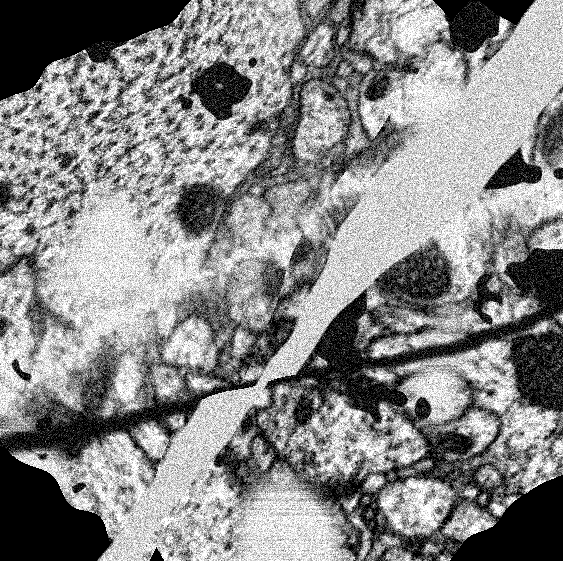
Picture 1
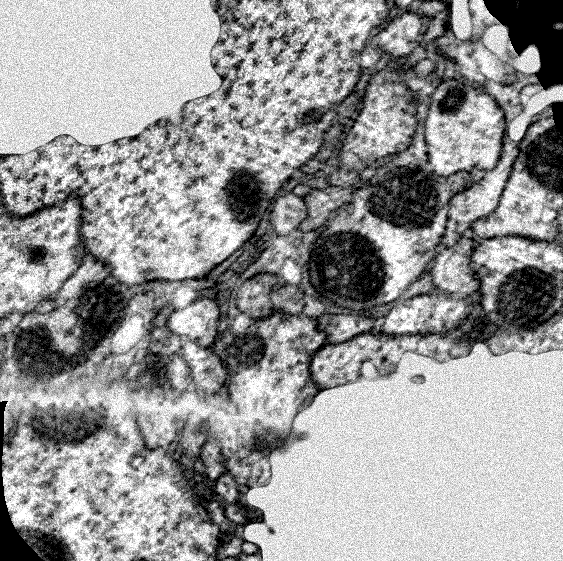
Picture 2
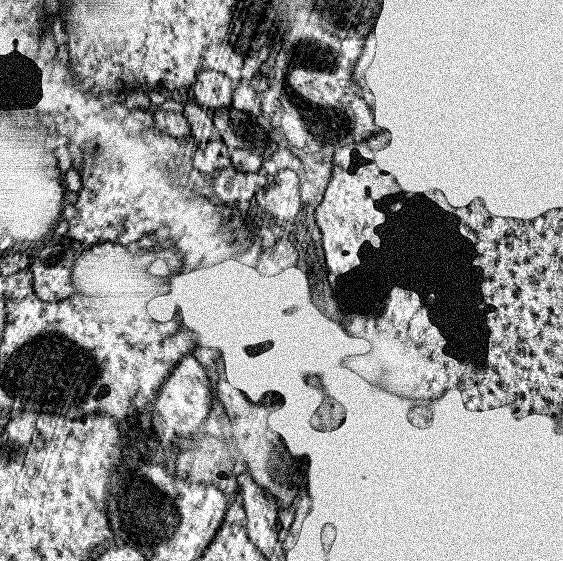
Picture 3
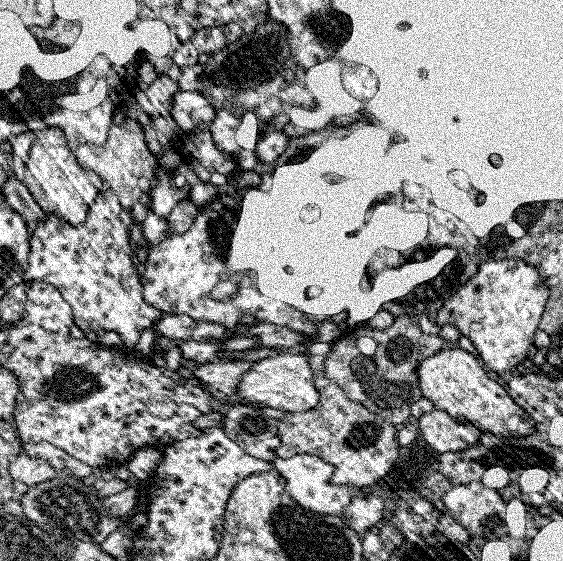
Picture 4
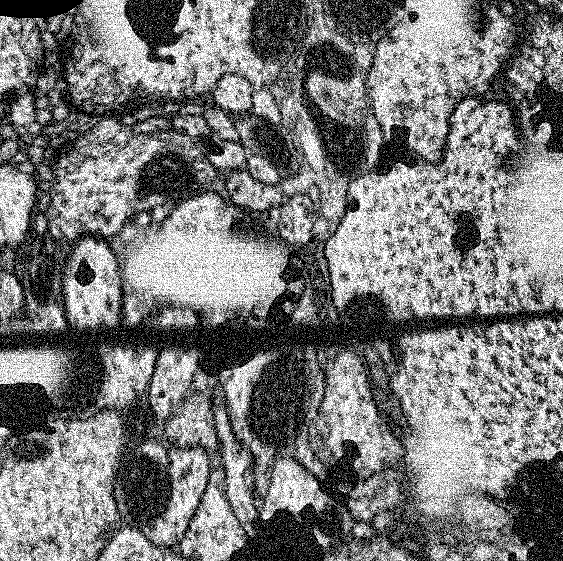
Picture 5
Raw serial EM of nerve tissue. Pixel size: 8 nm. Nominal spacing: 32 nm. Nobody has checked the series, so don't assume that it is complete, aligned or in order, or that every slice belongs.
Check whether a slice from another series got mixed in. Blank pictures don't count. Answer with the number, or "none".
4

